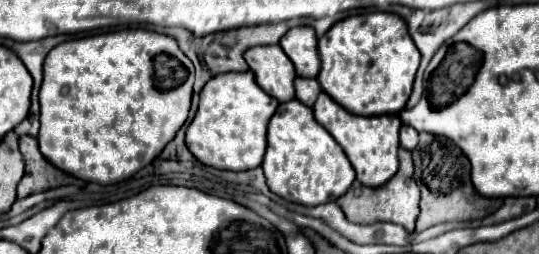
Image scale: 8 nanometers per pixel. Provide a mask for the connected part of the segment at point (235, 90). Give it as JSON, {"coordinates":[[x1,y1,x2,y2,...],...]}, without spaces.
{"coordinates":[[251,71,227,73,209,79,201,91,195,119,187,127,189,151,207,167,227,171,247,171,261,165,265,155,265,131,279,101,271,99,257,83]]}

